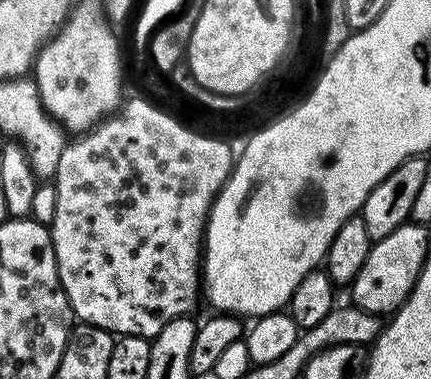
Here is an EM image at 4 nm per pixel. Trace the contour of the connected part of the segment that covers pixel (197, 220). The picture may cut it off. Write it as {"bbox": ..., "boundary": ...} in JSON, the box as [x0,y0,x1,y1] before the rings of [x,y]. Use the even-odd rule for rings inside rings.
{"bbox":[49,102,235,340],"boundary":[[[134,102],[129,109],[119,109],[103,118],[93,130],[75,138],[78,138],[75,142],[70,140],[65,143],[60,153],[60,164],[56,164],[54,169],[52,182],[57,187],[55,218],[49,225],[60,280],[70,301],[73,317],[79,323],[99,326],[100,329],[109,330],[115,336],[131,334],[153,340],[164,328],[164,324],[168,324],[173,318],[189,315],[198,298],[200,302],[200,259],[204,254],[204,235],[210,217],[210,207],[214,205],[215,197],[230,177],[235,162],[230,159],[226,146],[209,139],[208,136],[201,138],[187,133],[181,126],[171,122],[170,118],[163,117],[142,102]]]}

